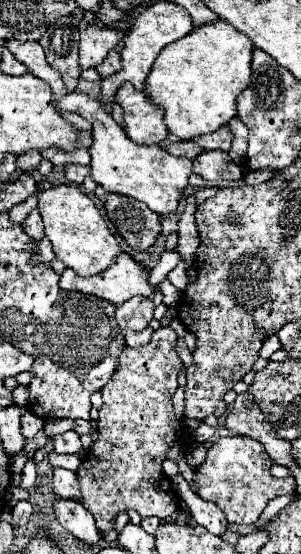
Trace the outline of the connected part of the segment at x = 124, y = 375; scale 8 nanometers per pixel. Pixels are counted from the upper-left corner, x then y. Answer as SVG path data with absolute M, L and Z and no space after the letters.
M163 326L155 330L151 342L143 348L125 348L119 356L119 366L111 380L101 388L103 408L99 410L97 418L97 430L99 438L95 440L93 448L87 450L85 462L79 466L77 476L81 482L81 494L83 504L87 504L87 510L95 516L97 528L105 534L113 528L113 520L123 510L137 510L141 518L157 516L167 518L177 510L177 496L169 482L161 482L165 478L161 470L161 462L167 458L167 448L173 442L187 442L189 434L185 434L183 424L173 414L173 402L171 396L177 390L177 372L181 368L179 354L175 352L175 330L171 326Z

